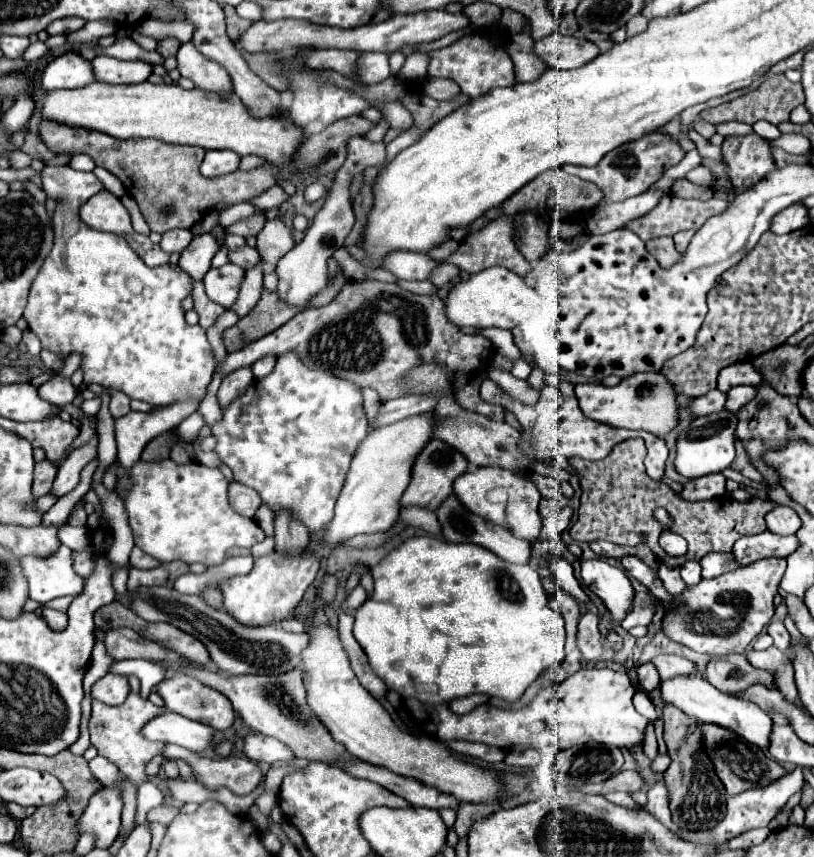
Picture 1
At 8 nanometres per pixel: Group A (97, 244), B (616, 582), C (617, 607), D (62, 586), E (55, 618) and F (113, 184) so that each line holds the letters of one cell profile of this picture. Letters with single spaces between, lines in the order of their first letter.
A
B C
D
E
F

